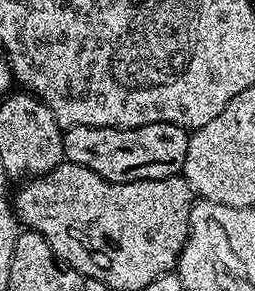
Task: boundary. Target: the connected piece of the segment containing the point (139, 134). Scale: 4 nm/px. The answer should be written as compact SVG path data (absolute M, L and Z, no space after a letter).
M150 124L136 128L90 128L77 126L63 133L63 158L66 163L85 166L110 184L138 180L160 180L183 171L189 132L176 124Z

